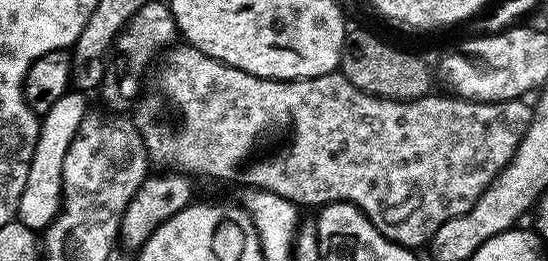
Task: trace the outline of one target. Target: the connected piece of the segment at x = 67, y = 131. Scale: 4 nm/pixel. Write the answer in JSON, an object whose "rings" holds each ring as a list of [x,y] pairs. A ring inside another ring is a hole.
{"rings":[[[68,90],[39,122],[39,137],[33,150],[33,158],[29,162],[29,174],[25,178],[25,190],[21,190],[17,219],[25,226],[36,230],[44,230],[54,222],[63,203],[63,183],[61,182],[61,166],[65,166],[65,154],[79,133],[81,122],[89,111],[88,93]]]}

